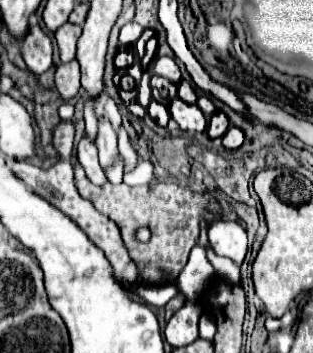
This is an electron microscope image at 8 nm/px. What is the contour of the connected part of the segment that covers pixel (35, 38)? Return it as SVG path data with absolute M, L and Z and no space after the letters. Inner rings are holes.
M35 21L29 27L29 33L21 39L21 55L29 71L35 75L45 73L53 65L51 37L39 25L35 25Z

